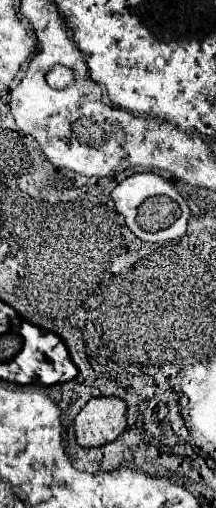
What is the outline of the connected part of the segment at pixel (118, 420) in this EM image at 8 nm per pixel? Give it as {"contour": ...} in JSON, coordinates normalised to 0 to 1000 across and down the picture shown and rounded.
{"contour":[[[551,781],[421,785],[347,821],[347,856],[366,880],[468,880],[532,868],[579,844],[588,797]]]}

